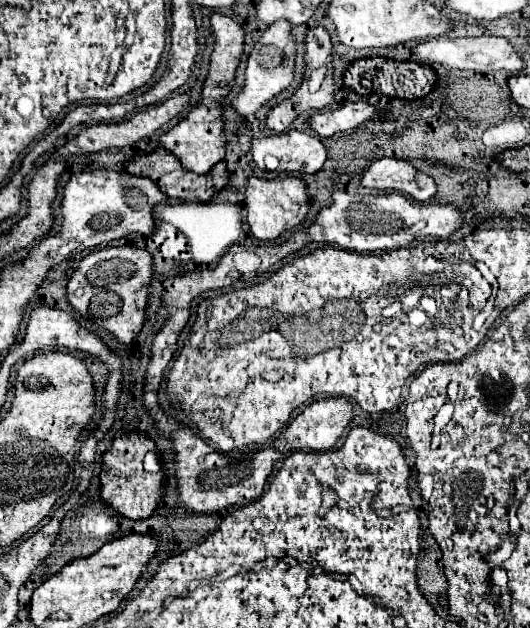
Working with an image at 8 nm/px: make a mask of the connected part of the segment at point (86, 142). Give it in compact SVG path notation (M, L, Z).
M176 95L166 99L162 105L158 107L148 107L146 111L136 113L132 119L124 121L124 123L108 123L108 125L94 125L94 127L86 127L84 131L78 133L76 139L70 141L70 145L76 145L76 151L80 155L88 155L88 153L98 153L102 149L110 149L110 147L126 147L126 145L134 145L136 141L150 137L156 129L160 129L162 125L170 123L186 105L190 103L190 95Z

